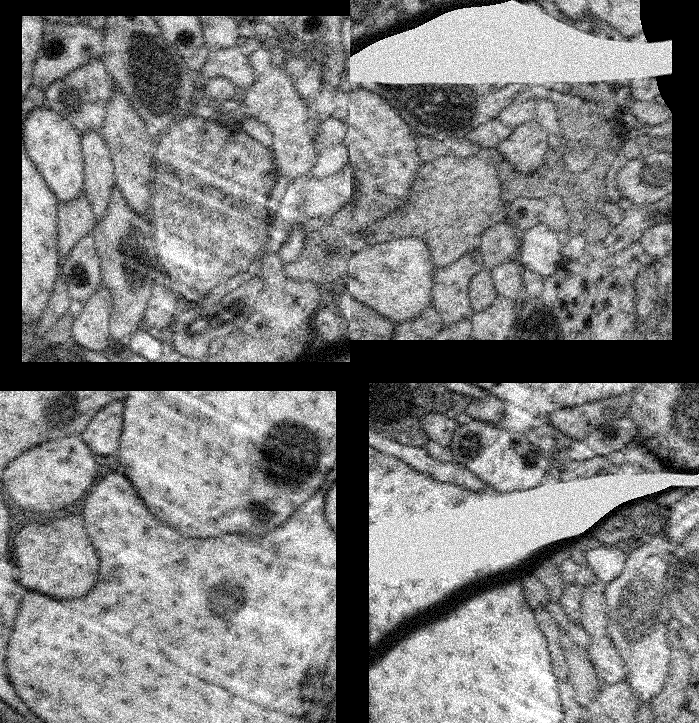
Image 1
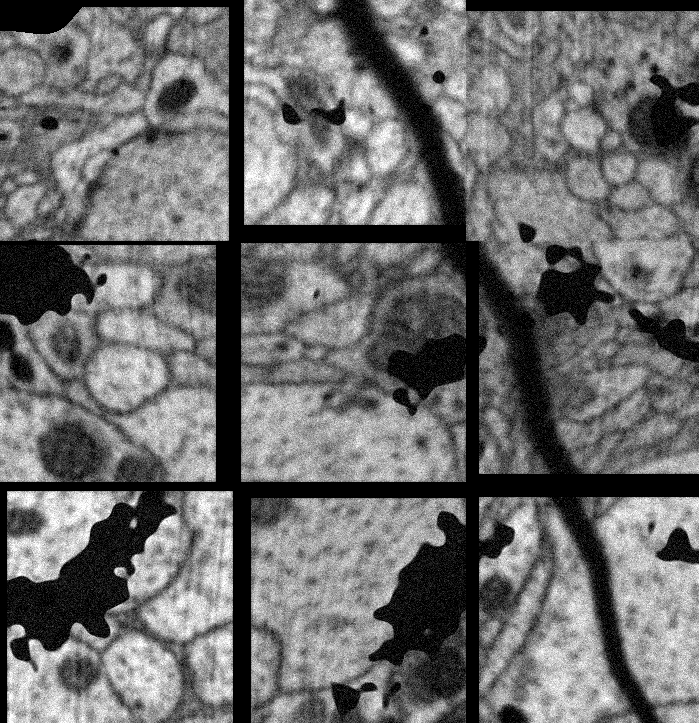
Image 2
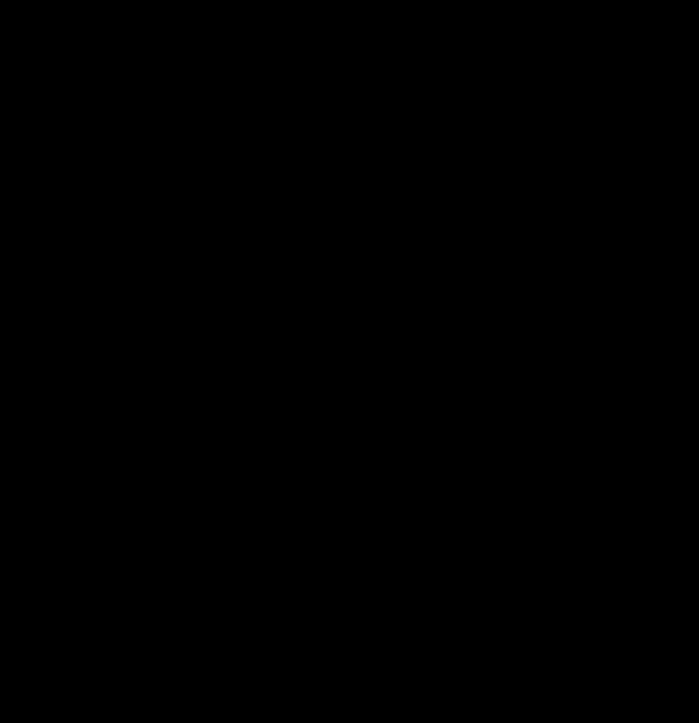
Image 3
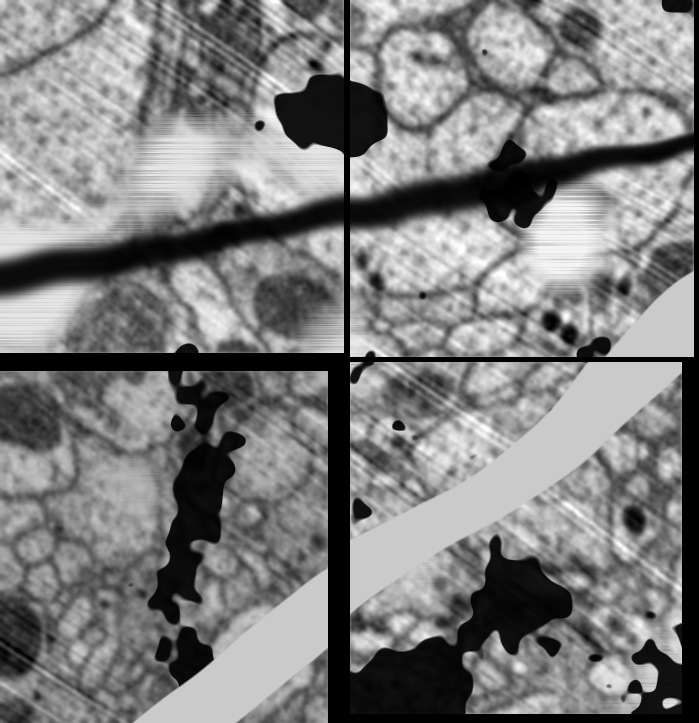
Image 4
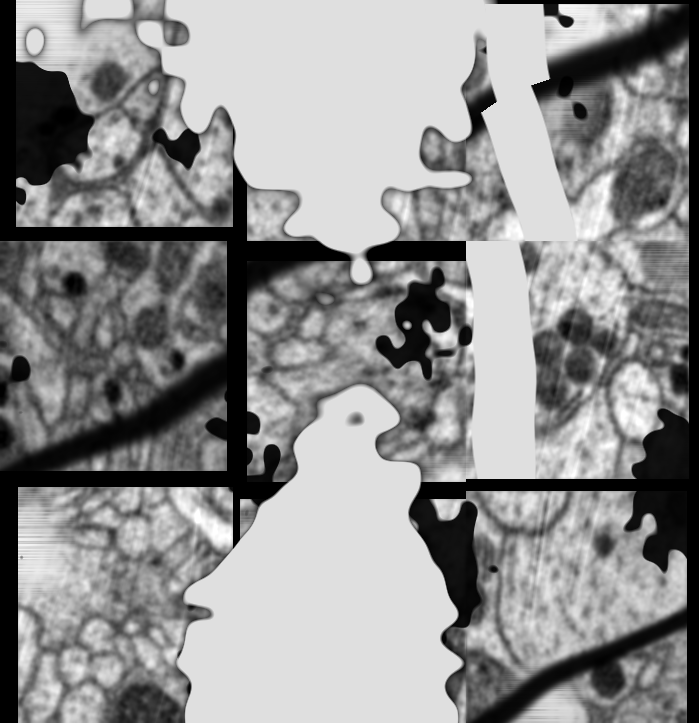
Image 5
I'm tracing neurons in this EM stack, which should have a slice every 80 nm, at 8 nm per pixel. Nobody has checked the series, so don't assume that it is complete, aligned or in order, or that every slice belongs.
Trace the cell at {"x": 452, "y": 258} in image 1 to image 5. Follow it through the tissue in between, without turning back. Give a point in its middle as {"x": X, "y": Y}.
{"x": 65, "y": 583}

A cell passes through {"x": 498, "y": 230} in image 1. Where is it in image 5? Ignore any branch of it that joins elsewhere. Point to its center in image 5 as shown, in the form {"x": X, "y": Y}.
{"x": 98, "y": 635}

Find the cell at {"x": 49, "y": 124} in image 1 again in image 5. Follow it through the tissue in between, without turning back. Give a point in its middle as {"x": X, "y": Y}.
{"x": 635, "y": 397}

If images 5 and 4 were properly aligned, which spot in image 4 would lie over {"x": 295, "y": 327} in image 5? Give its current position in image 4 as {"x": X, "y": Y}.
{"x": 379, "y": 467}

